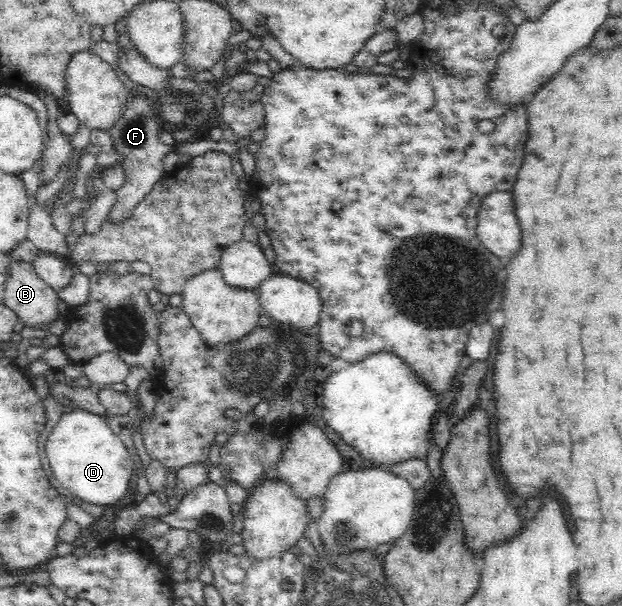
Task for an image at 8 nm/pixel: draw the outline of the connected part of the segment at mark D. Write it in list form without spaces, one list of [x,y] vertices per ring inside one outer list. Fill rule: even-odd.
[[[74,409],[64,413],[46,442],[46,453],[56,480],[84,503],[108,507],[118,505],[128,495],[136,465],[122,440],[113,434],[103,417]]]

